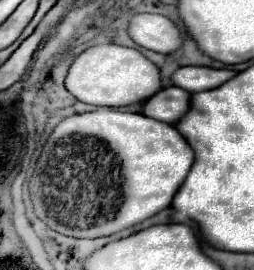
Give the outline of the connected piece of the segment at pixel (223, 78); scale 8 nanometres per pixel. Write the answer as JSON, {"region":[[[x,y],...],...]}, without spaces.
{"region":[[[178,67],[172,73],[172,85],[178,85],[180,89],[188,93],[196,91],[208,91],[222,83],[226,83],[236,73],[230,69],[212,69],[212,67]]]}

